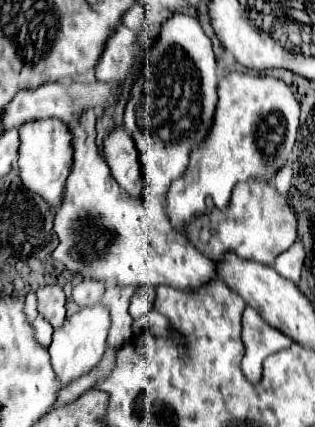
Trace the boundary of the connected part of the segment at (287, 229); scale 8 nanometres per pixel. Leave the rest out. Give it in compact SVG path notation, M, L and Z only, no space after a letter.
M260 180L238 184L232 192L230 208L223 211L214 208L211 198L207 204L210 210L202 215L198 224L194 224L194 232L190 232L188 240L214 262L218 262L224 252L234 250L240 258L272 264L278 254L296 242L296 218L290 202L288 198L280 196L272 184L264 184Z

